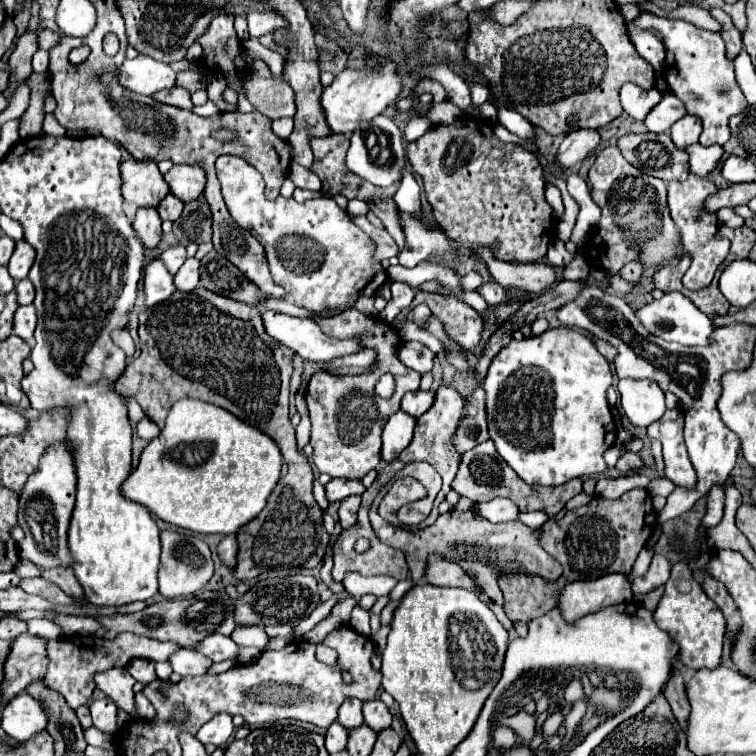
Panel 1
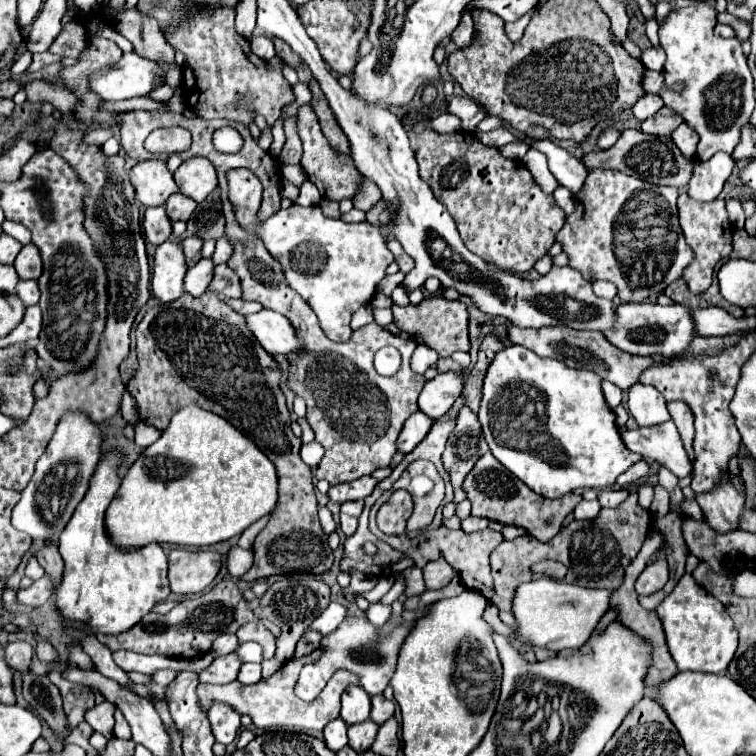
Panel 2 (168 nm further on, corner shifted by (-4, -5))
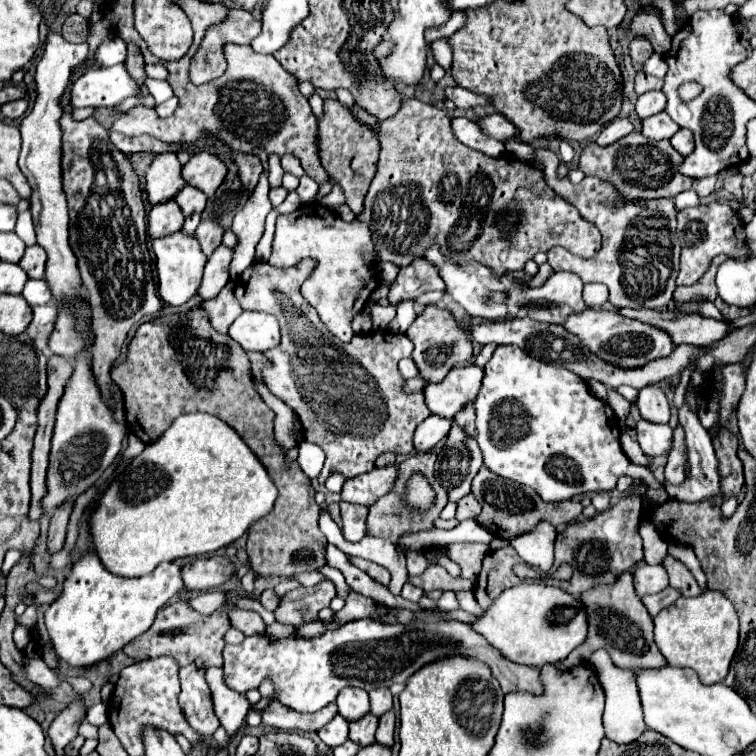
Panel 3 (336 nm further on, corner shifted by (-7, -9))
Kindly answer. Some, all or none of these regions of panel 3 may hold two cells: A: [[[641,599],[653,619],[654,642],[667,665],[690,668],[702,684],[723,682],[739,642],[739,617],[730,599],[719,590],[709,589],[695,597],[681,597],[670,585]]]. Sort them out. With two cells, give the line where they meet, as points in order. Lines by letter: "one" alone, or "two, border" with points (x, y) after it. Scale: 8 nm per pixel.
A: two, border (681, 597), (678, 597), (670, 605), (664, 607), (652, 618)

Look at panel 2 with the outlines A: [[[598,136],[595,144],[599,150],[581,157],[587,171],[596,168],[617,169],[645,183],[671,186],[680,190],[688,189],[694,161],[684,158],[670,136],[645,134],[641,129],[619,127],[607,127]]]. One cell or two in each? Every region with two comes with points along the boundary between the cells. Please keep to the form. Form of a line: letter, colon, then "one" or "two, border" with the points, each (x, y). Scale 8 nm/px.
A: two, border (621, 129), (617, 139), (607, 149), (599, 149)

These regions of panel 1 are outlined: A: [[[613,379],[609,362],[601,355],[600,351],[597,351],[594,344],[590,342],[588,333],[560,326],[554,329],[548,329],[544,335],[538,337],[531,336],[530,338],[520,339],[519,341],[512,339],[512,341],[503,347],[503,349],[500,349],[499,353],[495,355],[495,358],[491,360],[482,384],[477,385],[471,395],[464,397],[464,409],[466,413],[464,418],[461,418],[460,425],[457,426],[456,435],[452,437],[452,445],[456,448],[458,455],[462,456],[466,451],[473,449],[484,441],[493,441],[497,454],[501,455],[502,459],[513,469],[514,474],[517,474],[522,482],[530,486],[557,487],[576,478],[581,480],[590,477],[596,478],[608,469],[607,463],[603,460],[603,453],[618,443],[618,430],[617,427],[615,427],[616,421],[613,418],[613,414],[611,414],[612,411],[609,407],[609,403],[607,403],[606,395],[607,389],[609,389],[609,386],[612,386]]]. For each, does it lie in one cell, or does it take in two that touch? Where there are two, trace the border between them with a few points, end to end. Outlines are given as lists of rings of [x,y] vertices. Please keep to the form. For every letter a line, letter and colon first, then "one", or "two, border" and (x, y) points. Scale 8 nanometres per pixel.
A: two, border (482, 385), (485, 394), (485, 420), (490, 439)

